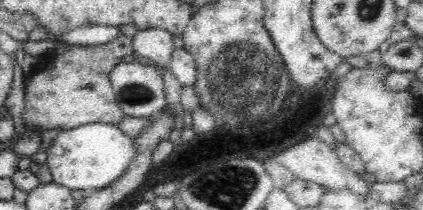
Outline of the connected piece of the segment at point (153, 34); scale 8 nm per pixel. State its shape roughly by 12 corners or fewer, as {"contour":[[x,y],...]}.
{"contour":[[161,28],[139,30],[134,53],[168,67],[173,34]]}

